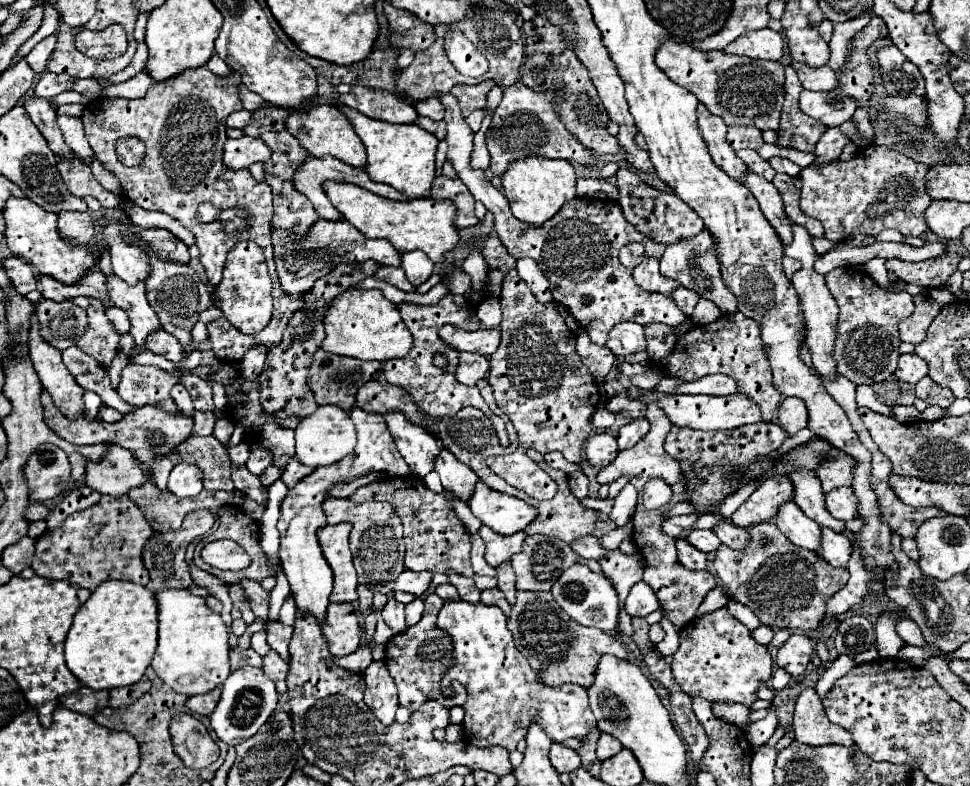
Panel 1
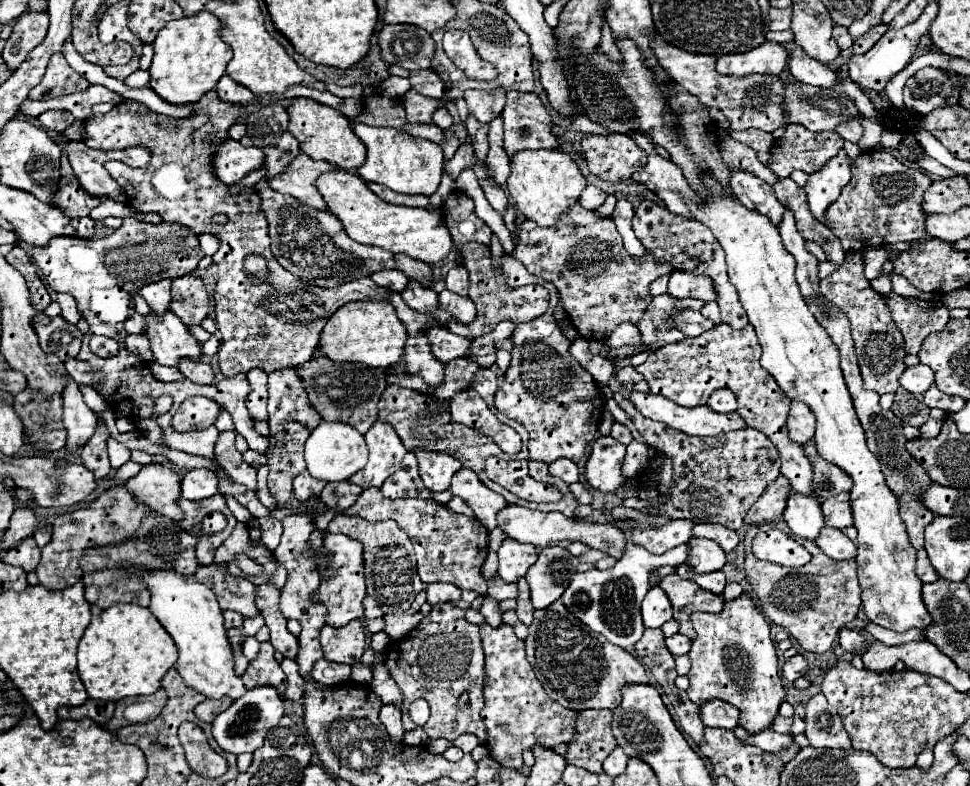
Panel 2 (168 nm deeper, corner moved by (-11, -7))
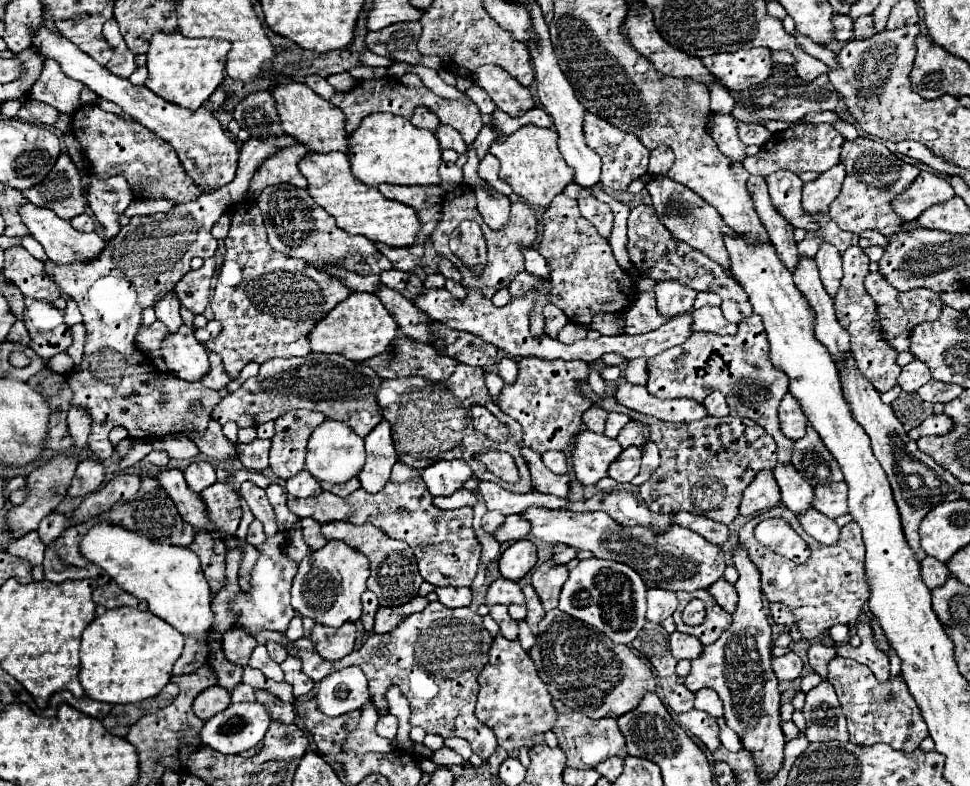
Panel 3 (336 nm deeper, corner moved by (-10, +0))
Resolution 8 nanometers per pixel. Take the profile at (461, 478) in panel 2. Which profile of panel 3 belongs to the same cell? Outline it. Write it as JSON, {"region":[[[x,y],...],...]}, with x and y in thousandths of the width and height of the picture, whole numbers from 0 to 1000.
{"region":[[[493,612],[493,622],[501,637],[503,650],[515,650],[518,655],[528,655],[528,653],[538,653],[538,648],[544,645],[577,645],[581,648],[586,642],[586,635],[577,635],[571,630],[561,630],[561,627],[542,627],[542,630],[532,630],[522,622],[518,622],[513,615],[507,612]]]}

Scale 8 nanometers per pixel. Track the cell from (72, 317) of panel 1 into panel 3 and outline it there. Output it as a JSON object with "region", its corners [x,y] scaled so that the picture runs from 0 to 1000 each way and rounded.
{"region":[[[27,380],[25,411],[31,421],[31,441],[43,454],[52,457],[74,439],[72,416],[66,411],[66,396],[47,383]]]}

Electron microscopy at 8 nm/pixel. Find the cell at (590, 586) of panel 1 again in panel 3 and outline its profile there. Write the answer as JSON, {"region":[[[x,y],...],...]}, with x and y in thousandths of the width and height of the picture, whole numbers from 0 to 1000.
{"region":[[[602,711],[590,726],[577,754],[579,777],[598,788],[616,803],[629,808],[635,818],[652,818],[666,793],[666,744],[662,734],[647,719],[623,711]]]}

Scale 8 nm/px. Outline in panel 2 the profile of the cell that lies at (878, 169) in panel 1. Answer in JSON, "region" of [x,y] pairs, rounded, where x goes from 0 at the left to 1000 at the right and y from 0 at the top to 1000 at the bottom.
{"region":[[[896,191],[877,204],[877,221],[877,232],[853,267],[857,293],[872,321],[889,321],[908,314],[908,310],[941,308],[956,300],[949,257],[952,244],[960,237],[960,226],[954,219],[933,211],[914,191]]]}

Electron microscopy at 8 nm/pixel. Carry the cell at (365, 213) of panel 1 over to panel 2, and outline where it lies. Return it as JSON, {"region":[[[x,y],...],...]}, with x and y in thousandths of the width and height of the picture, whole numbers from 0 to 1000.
{"region":[[[343,214],[341,219],[329,224],[325,239],[337,257],[337,265],[352,280],[354,290],[358,293],[358,300],[370,305],[370,310],[391,313],[405,323],[413,321],[428,331],[436,331],[440,336],[448,336],[457,331],[467,318],[467,308],[457,282],[455,267],[442,270],[438,265],[420,265],[420,262],[401,260],[391,249],[387,249],[378,239],[376,229],[372,229],[368,221],[349,214]]]}

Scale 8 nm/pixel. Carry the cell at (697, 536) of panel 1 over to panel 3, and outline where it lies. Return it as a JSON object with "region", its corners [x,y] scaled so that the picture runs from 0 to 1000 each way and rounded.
{"region":[[[546,645],[536,653],[538,660],[546,665],[546,681],[551,686],[563,691],[581,691],[594,698],[606,698],[616,711],[633,711],[649,719],[660,734],[666,739],[668,747],[680,747],[689,752],[715,752],[715,749],[730,749],[740,734],[746,732],[746,701],[728,688],[724,681],[695,668],[687,683],[674,683],[670,673],[654,670],[645,673],[637,668],[629,655],[616,653],[590,653],[586,648],[561,648],[561,645]]]}

